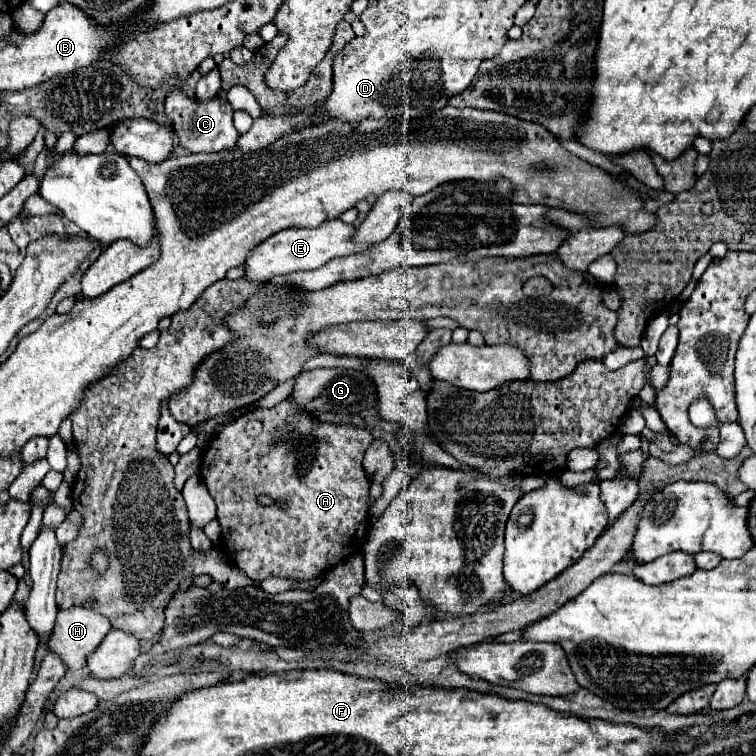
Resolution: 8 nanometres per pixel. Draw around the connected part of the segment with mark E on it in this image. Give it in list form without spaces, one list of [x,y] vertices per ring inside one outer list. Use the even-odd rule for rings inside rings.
[[[335,218],[333,222],[323,222],[317,228],[281,230],[251,250],[249,258],[245,258],[245,262],[243,262],[243,266],[245,266],[243,278],[249,282],[267,284],[267,282],[271,282],[273,276],[285,276],[285,274],[291,274],[297,270],[315,270],[315,268],[323,266],[325,262],[329,262],[331,258],[365,252],[369,248],[367,244],[357,244],[357,242],[349,240],[353,236],[353,232],[355,232],[355,228],[341,222],[339,218]]]

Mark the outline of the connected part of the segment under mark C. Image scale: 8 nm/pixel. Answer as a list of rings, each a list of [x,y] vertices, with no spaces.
[[[173,88],[171,96],[165,102],[165,112],[179,136],[179,142],[193,154],[231,150],[237,144],[239,132],[233,126],[233,108],[229,102],[221,98],[213,98],[209,102],[197,102],[195,98],[187,98],[179,88]]]

